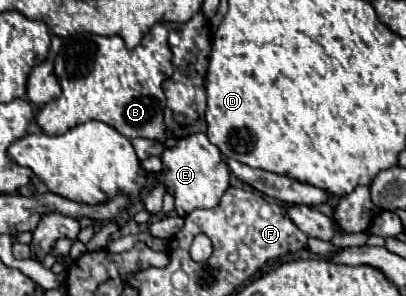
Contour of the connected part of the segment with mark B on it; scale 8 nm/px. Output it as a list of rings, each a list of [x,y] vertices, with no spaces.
[[[162,22],[154,24],[154,26],[150,28],[150,32],[142,38],[142,42],[140,42],[134,50],[128,50],[128,48],[124,46],[124,40],[122,40],[120,36],[78,34],[78,36],[64,38],[60,52],[58,52],[56,58],[54,58],[54,74],[56,74],[56,78],[58,78],[58,84],[60,84],[60,88],[62,88],[62,94],[60,94],[56,100],[48,102],[44,108],[40,108],[38,114],[36,114],[36,120],[38,120],[38,124],[42,126],[42,130],[44,130],[46,134],[50,134],[50,136],[52,136],[52,134],[64,134],[66,130],[70,130],[70,128],[74,128],[74,126],[78,126],[78,124],[84,124],[84,122],[88,122],[88,120],[100,120],[100,122],[106,122],[108,126],[116,128],[116,130],[118,130],[122,136],[126,136],[126,138],[140,138],[140,136],[142,136],[142,138],[160,138],[160,142],[164,142],[166,146],[174,146],[176,140],[174,140],[174,138],[166,138],[166,134],[164,134],[164,102],[166,102],[166,98],[164,98],[164,90],[162,90],[162,82],[164,82],[166,78],[170,78],[172,72],[174,72],[174,68],[172,68],[172,50],[170,50],[170,46],[168,46],[168,28],[166,28]]]

